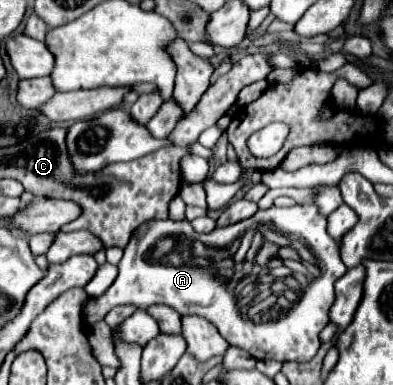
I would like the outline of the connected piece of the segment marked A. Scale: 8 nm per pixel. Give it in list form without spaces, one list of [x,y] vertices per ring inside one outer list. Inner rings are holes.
[[[295,205],[295,207],[271,207],[271,209],[265,209],[265,211],[257,211],[253,217],[249,219],[243,219],[241,223],[235,223],[235,225],[229,225],[229,227],[217,227],[215,231],[211,233],[195,233],[191,223],[187,219],[183,221],[173,221],[173,219],[165,219],[165,221],[147,221],[143,223],[129,239],[127,247],[123,249],[123,259],[119,261],[119,275],[117,279],[113,281],[113,285],[99,297],[91,297],[83,303],[83,319],[87,325],[93,325],[97,321],[101,321],[113,307],[117,305],[125,305],[125,303],[131,303],[135,305],[137,309],[147,309],[149,305],[155,305],[155,303],[165,303],[173,309],[177,309],[181,315],[185,313],[201,313],[201,317],[207,317],[215,327],[217,331],[221,333],[221,337],[231,343],[231,345],[237,345],[241,349],[245,349],[247,353],[251,353],[251,357],[255,359],[275,359],[275,361],[295,361],[295,363],[305,363],[305,361],[311,361],[319,347],[321,347],[321,339],[319,339],[319,333],[321,329],[329,323],[329,309],[335,301],[335,287],[333,283],[345,275],[347,267],[343,265],[341,261],[341,255],[339,255],[339,241],[335,241],[329,233],[327,233],[327,217],[319,213],[319,207],[317,205]],[[267,221],[273,221],[277,229],[281,229],[283,233],[293,233],[301,239],[305,239],[307,247],[311,249],[311,253],[315,255],[317,259],[317,267],[321,269],[321,277],[313,279],[301,293],[299,301],[291,307],[289,313],[285,313],[281,319],[277,321],[267,321],[267,323],[253,323],[249,319],[245,319],[237,307],[237,301],[235,301],[235,295],[229,291],[229,281],[225,281],[225,277],[221,277],[221,271],[219,271],[219,257],[217,257],[217,251],[223,251],[225,247],[231,247],[237,239],[243,237],[243,233],[257,225],[257,223],[267,223]]]

